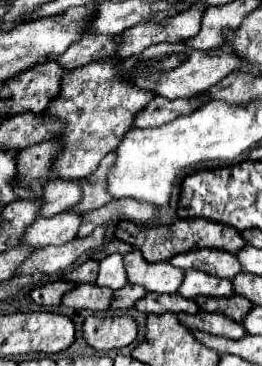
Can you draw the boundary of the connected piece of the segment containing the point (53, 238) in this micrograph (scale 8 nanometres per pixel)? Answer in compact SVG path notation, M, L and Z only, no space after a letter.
M64 211L54 217L38 217L38 221L26 229L22 243L32 247L62 245L76 237L80 223L82 215L76 211Z

